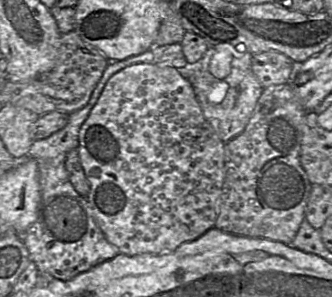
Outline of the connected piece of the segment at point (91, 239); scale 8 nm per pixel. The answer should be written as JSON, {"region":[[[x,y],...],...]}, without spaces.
{"region":[[[180,43],[152,47],[124,60],[109,62],[87,105],[69,114],[68,122],[62,129],[47,138],[33,141],[29,149],[27,157],[33,159],[38,166],[41,201],[36,221],[19,235],[28,251],[30,262],[36,265],[39,273],[47,273],[56,279],[67,281],[120,253],[117,247],[106,239],[97,225],[86,197],[80,195],[70,182],[65,169],[65,159],[69,151],[77,148],[80,128],[98,101],[109,78],[125,67],[138,63],[157,64],[176,69],[188,65]]]}

